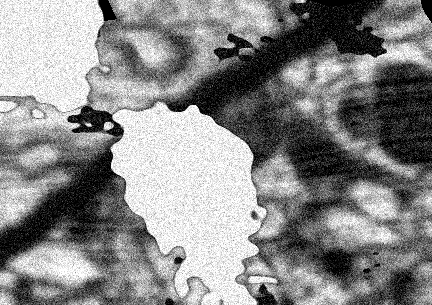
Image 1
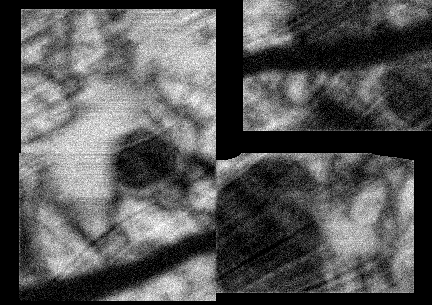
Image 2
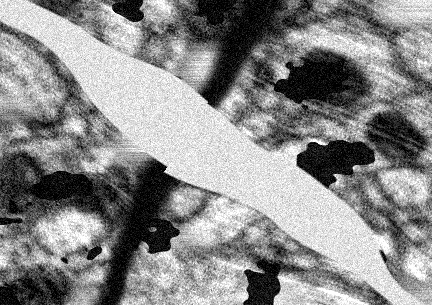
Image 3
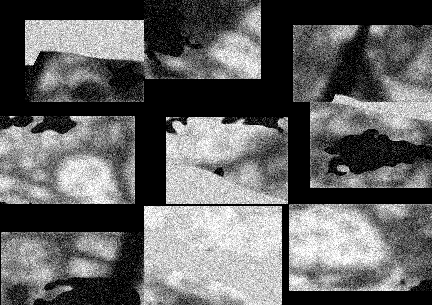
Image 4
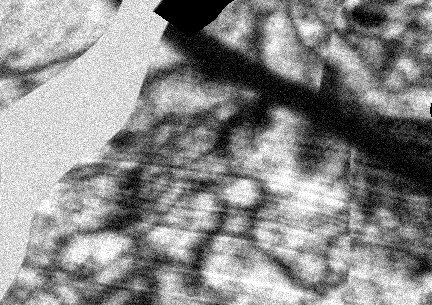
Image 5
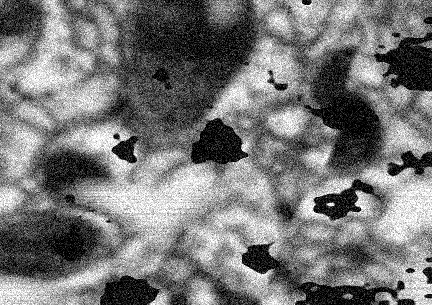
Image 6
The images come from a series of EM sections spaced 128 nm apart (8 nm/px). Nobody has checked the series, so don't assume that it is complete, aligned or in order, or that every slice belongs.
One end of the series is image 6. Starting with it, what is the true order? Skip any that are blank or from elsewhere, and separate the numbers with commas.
6, 2, 3, 1, 5, 4

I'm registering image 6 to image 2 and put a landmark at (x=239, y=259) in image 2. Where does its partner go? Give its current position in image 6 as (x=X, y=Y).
(x=213, y=51)

